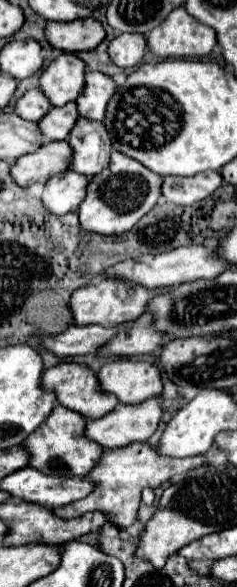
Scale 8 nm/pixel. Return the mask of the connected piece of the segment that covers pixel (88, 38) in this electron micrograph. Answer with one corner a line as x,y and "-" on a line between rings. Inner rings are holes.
76,19
68,23
48,21
46,23
46,39
52,47
78,53
78,51
92,51
96,49
102,39
106,37
106,31
100,21
96,19

